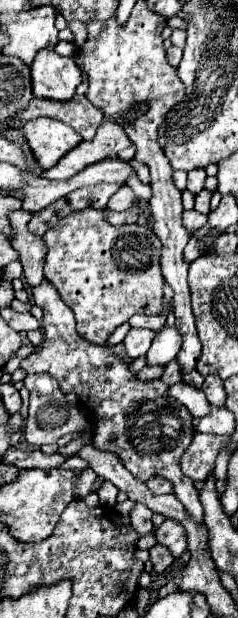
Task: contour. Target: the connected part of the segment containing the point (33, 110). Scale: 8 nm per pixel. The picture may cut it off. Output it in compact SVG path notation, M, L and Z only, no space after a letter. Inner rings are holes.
M75 96L71 102L55 102L55 100L37 100L33 98L25 112L17 114L23 122L49 116L55 120L63 120L69 124L83 140L91 140L103 122L103 112L95 108L85 96Z

